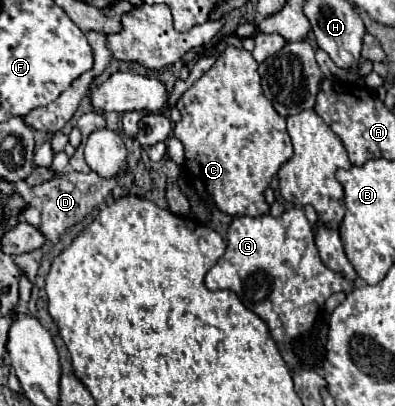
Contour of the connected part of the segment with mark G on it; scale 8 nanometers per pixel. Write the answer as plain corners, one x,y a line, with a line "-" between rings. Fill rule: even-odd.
287,209
283,215
273,217
273,215
261,215
261,217
235,217
227,231
227,251
225,255
209,269
205,277
205,285
211,291
217,289
229,289
237,293
241,303
257,313
267,325
277,343
289,343
297,335
307,333
323,303
329,299
329,295
337,291
351,293
353,283
347,281
341,273
335,273
323,265
319,259
317,247
315,247
315,235
311,231
311,225
303,213
303,209

